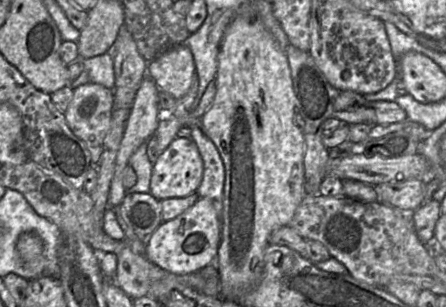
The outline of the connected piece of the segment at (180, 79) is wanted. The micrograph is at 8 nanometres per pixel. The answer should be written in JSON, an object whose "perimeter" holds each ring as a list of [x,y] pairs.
{"perimeter":[[[185,44],[168,49],[147,65],[147,75],[158,89],[170,94],[175,100],[188,92],[195,73],[192,52]]]}

